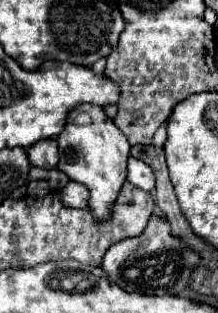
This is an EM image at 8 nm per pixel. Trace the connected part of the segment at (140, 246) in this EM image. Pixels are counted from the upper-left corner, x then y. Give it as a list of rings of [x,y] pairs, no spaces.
[[[152,214],[146,230],[140,236],[122,240],[108,248],[102,268],[104,272],[126,292],[140,292],[140,294],[180,294],[190,280],[194,266],[202,262],[202,256],[196,250],[190,250],[182,238],[174,238],[170,234],[170,224],[164,218]]]

